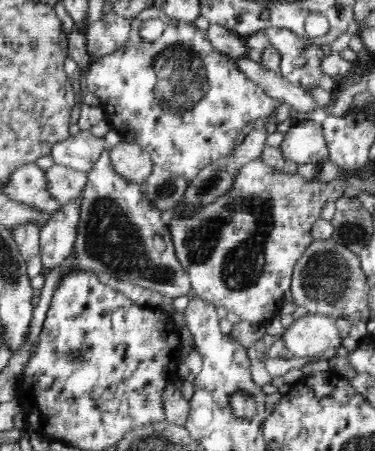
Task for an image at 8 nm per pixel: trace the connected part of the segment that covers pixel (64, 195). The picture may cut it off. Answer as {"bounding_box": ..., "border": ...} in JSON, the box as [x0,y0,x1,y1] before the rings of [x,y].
{"bounding_box":[45,164,88,205],"border":[[[56,164],[48,169],[45,175],[47,191],[51,192],[51,197],[62,205],[81,197],[88,180],[88,174]]]}

